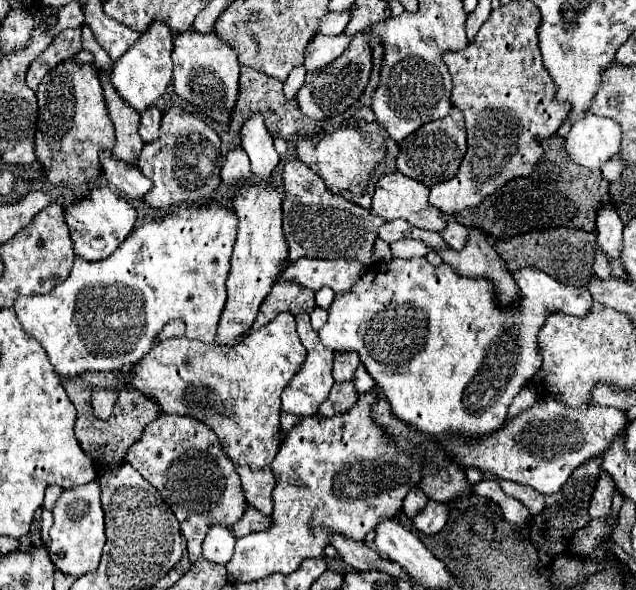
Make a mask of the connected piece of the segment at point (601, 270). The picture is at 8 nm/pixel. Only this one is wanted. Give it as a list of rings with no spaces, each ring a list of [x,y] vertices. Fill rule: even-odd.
[[[594,245],[594,253],[596,253],[594,273],[596,273],[600,279],[610,277],[610,259],[608,259],[608,255],[602,251],[602,247],[600,247],[600,245]]]

